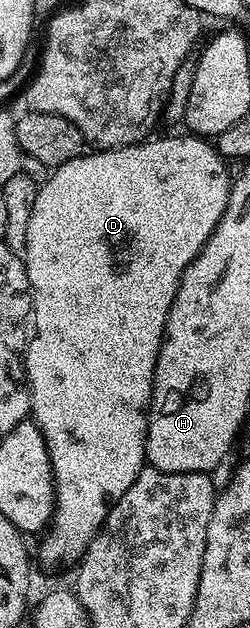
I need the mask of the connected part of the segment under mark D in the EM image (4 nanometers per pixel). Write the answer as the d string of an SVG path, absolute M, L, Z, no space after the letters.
M187 135L188 137L160 137L157 141L153 139L145 139L138 145L124 145L120 149L101 149L99 151L85 151L79 157L70 159L66 163L55 166L51 170L52 173L36 190L36 198L34 199L34 212L30 214L30 223L26 231L26 243L24 244L24 266L28 272L28 288L32 294L32 316L31 324L36 324L36 334L33 335L32 341L27 342L26 348L22 353L24 363L24 376L28 386L28 399L30 402L30 417L36 422L36 426L42 431L44 442L48 448L50 455L50 463L52 464L52 481L56 485L56 508L52 511L52 519L47 529L43 530L40 541L40 557L48 565L60 565L63 561L79 562L83 558L87 547L91 540L94 539L99 532L104 518L114 508L120 497L131 484L138 479L139 472L146 466L146 439L148 438L148 410L152 404L152 380L154 379L154 371L156 370L156 360L158 359L158 351L160 344L164 338L164 328L166 327L166 319L170 315L170 307L174 303L174 295L180 286L180 277L186 271L188 264L200 254L200 249L208 242L210 235L214 231L214 227L220 221L221 215L226 211L226 203L228 202L228 190L230 188L230 173L228 177L229 166L226 164L225 158L220 156L220 152L216 150L215 144L211 140L205 139L199 135Z

